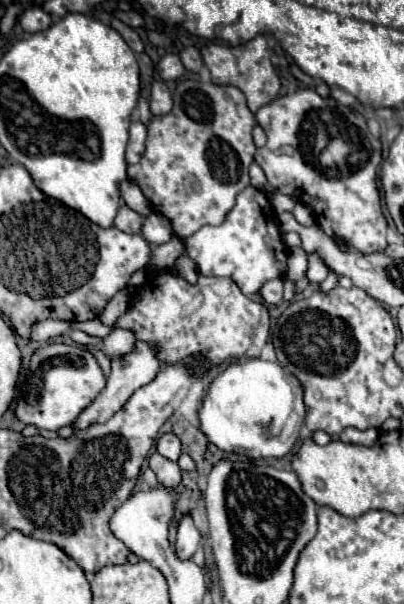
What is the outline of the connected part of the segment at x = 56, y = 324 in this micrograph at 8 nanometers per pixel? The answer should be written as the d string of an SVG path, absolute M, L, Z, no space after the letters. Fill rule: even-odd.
M43 320L41 324L35 324L33 326L31 340L43 344L43 342L47 342L51 338L57 338L57 336L65 334L69 328L71 328L71 324L69 322L63 322L63 320Z

